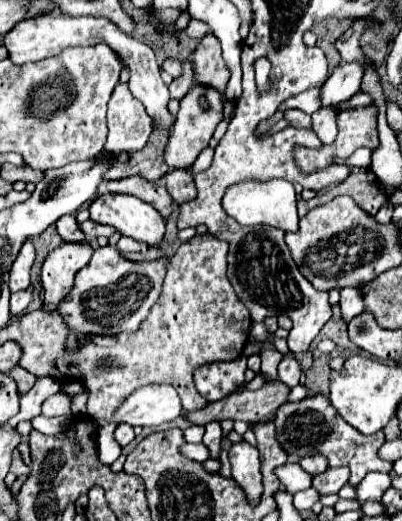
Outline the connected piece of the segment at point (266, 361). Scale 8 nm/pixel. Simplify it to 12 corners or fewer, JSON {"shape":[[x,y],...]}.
{"shape":[[265,341],[261,351],[261,373],[267,381],[277,379],[277,365],[283,355]]}

